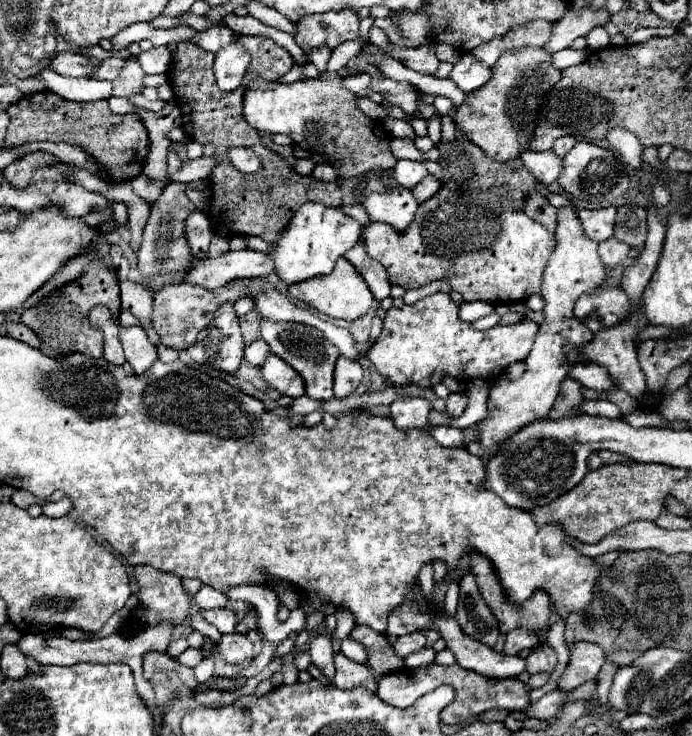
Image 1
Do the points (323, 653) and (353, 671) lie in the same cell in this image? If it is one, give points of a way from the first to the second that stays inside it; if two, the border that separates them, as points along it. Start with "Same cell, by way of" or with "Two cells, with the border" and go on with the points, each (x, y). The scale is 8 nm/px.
Two cells, with the border (333, 683), (335, 675), (335, 667), (333, 662), (334, 653)

